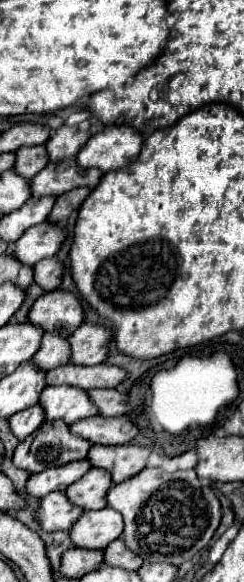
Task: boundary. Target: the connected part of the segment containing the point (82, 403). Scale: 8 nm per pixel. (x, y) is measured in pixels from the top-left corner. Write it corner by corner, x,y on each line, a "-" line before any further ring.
45,387
39,395
39,405
47,421
63,419
67,425
75,423
75,419
97,415
87,391
75,391
75,387

